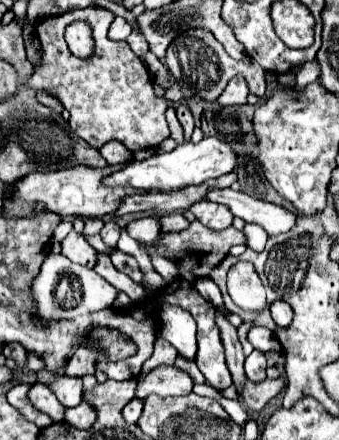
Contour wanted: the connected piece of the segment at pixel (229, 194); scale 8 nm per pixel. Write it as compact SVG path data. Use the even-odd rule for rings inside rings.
M208 189L204 199L226 205L234 217L240 217L246 223L256 223L264 227L268 235L284 233L292 229L296 221L296 215L292 211L286 211L284 207L278 207L274 203L252 199L250 195L234 189Z

